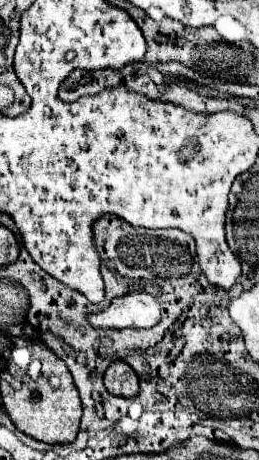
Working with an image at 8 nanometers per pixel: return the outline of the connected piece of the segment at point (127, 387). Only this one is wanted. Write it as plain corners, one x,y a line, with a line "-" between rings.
119,362
119,368
121,368
121,398
137,396
137,392
139,392
139,378
137,378
137,374
125,362

